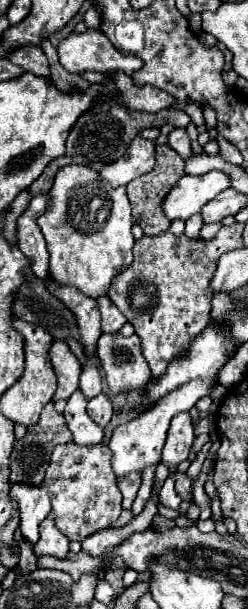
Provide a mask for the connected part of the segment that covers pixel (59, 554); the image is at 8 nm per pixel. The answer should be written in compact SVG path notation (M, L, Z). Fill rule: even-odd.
M47 516L41 526L39 526L41 538L35 544L35 554L37 556L55 556L55 558L65 558L69 552L69 540L55 528L53 516Z

